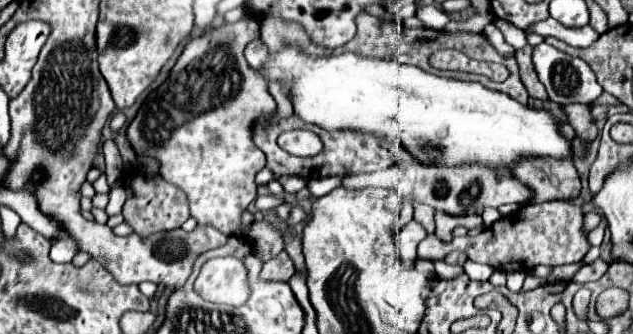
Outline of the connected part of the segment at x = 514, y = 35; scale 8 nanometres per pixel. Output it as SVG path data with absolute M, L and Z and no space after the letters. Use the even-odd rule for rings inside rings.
M496 18L494 26L504 34L506 42L508 42L508 44L512 44L516 50L518 50L522 44L526 44L524 30L520 30L520 28L516 28L516 26L512 26L512 24L508 24L508 22L504 22L504 20L500 20L500 18Z

